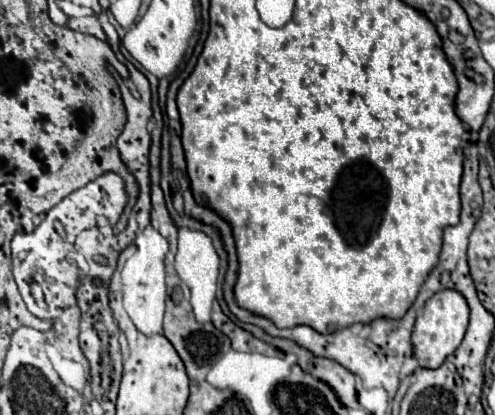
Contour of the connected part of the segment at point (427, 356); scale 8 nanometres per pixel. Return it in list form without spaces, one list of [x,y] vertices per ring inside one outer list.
[[[454,289],[438,291],[434,297],[430,297],[420,313],[416,317],[416,325],[412,331],[412,345],[414,345],[414,357],[418,359],[418,365],[424,369],[438,369],[448,355],[456,351],[456,347],[462,343],[462,337],[468,327],[468,303],[464,297]]]

